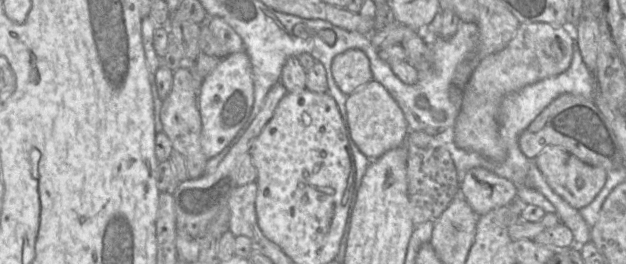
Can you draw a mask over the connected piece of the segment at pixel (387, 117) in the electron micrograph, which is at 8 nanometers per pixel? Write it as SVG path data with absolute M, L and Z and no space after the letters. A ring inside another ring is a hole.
M370 80L360 89L348 95L346 110L351 138L370 160L375 160L387 151L404 144L408 135L405 116L387 89L376 80Z

